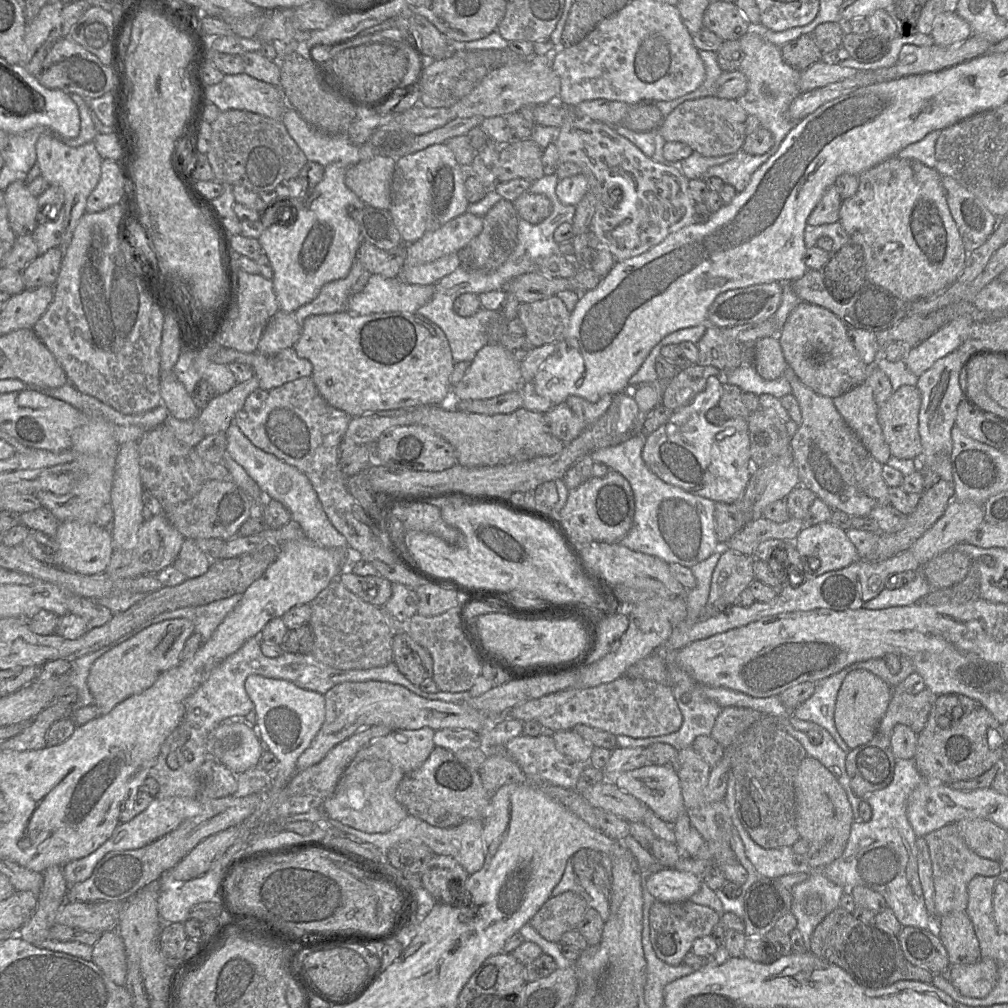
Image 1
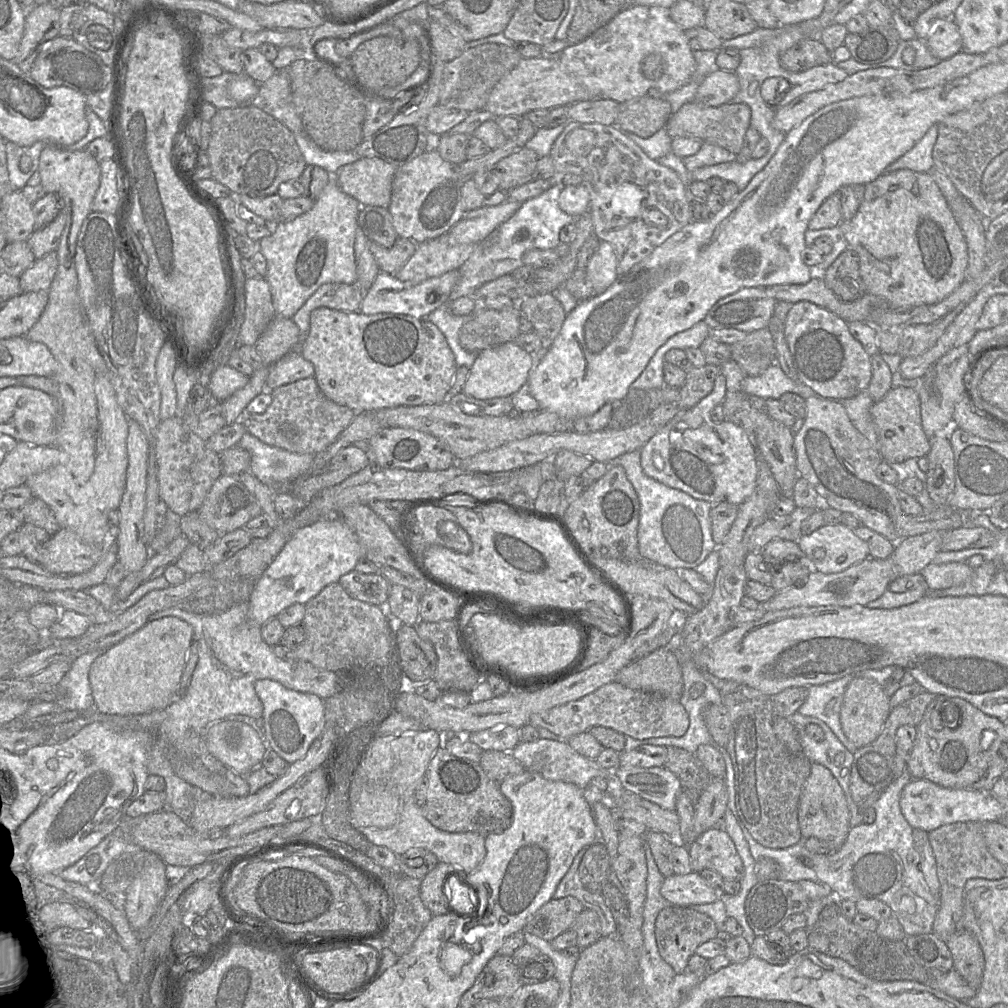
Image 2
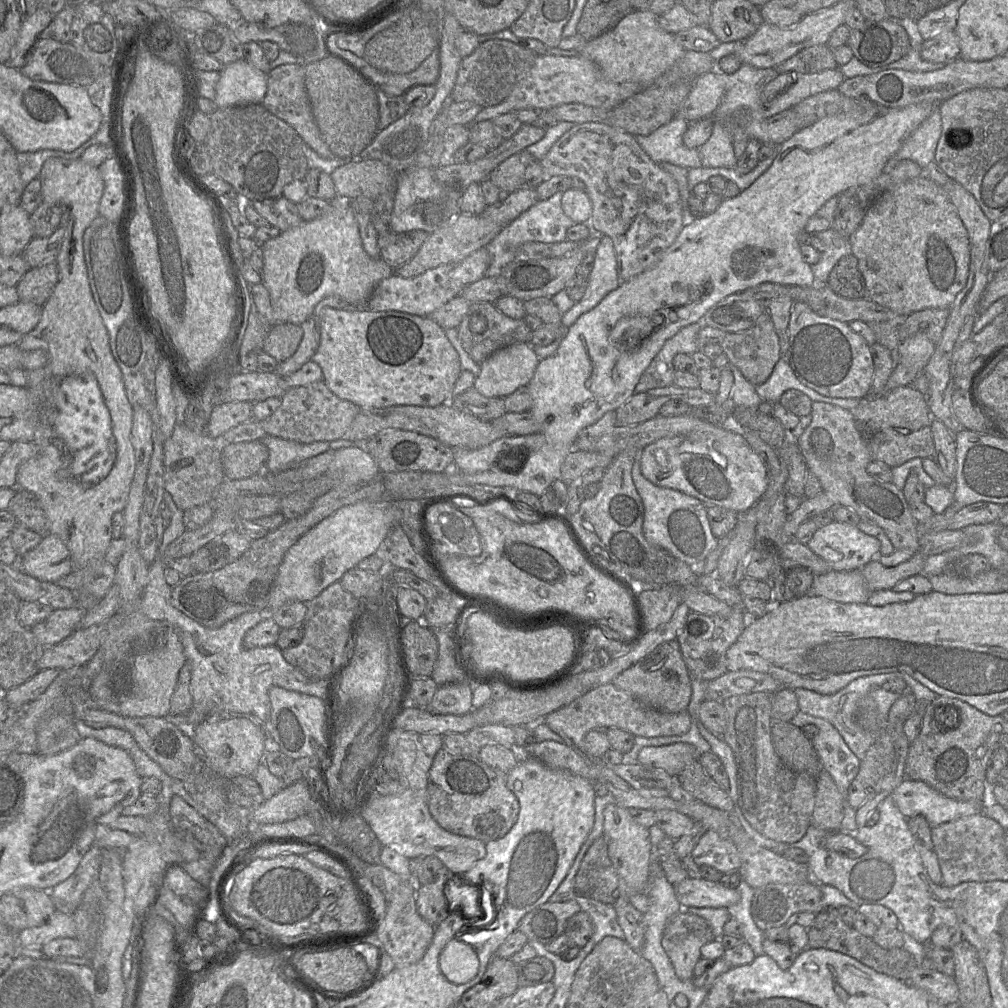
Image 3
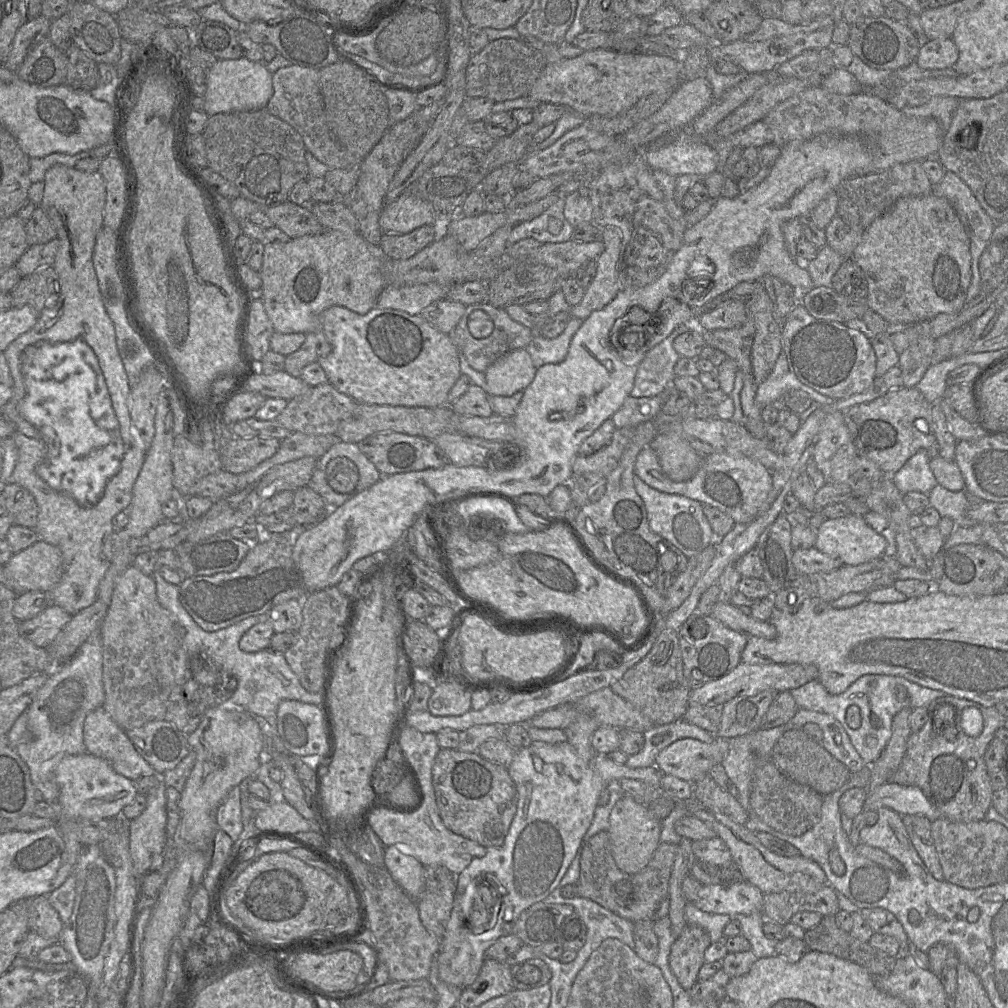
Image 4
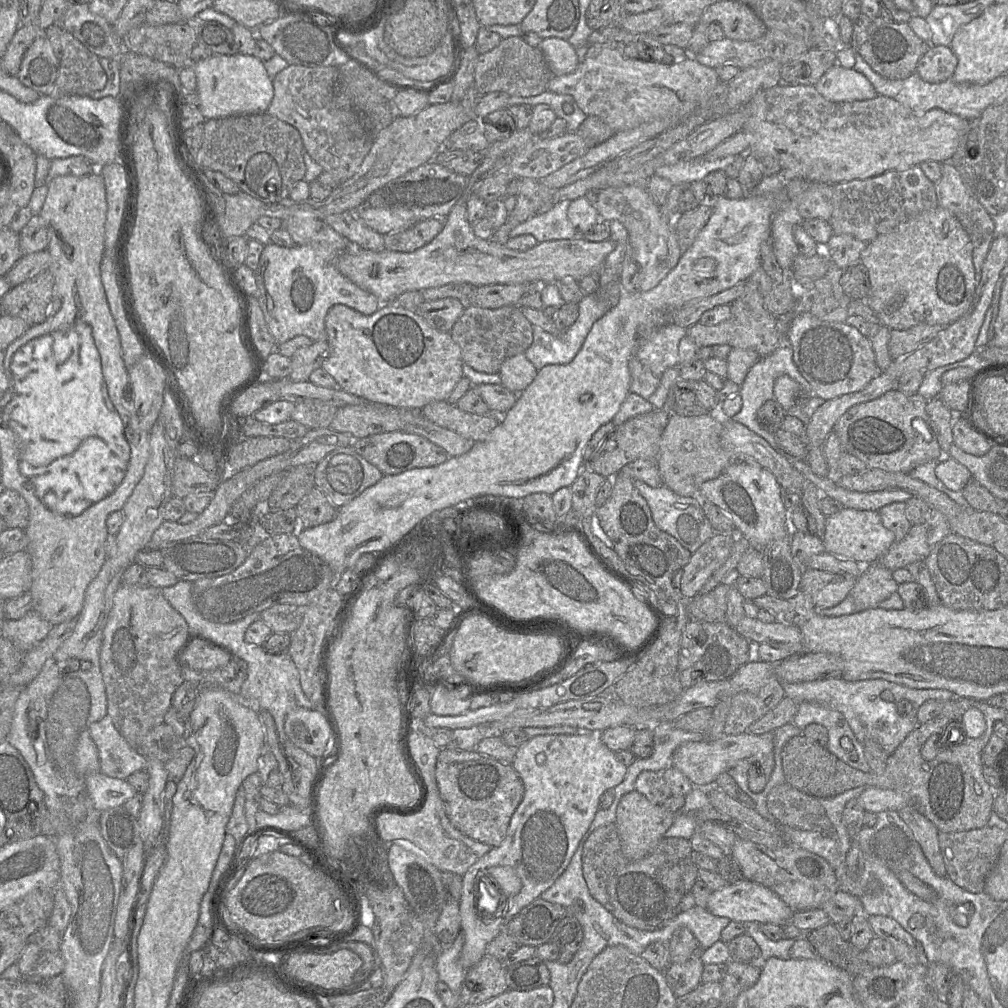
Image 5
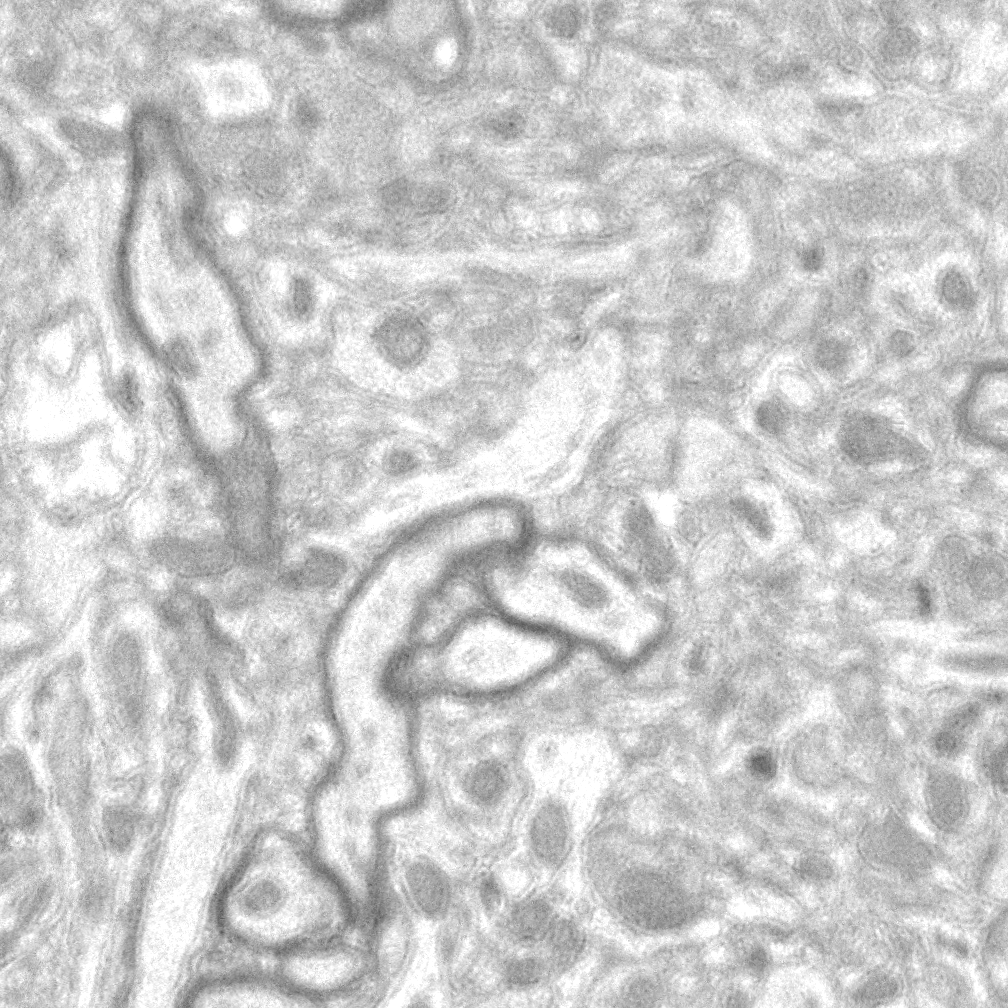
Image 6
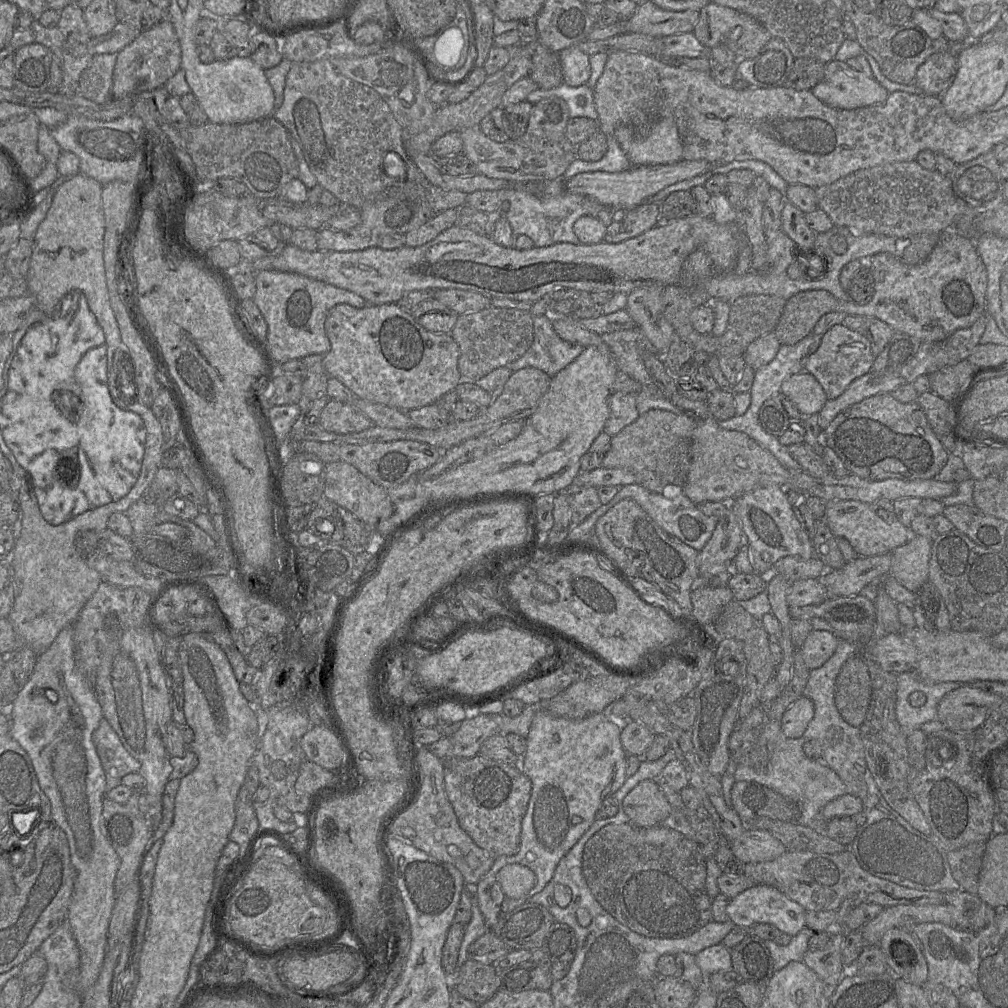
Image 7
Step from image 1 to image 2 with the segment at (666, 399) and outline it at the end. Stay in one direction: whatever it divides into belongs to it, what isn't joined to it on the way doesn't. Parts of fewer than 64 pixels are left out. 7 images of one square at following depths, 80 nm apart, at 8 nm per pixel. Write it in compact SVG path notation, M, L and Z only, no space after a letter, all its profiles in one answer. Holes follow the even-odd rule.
M711 364L693 366L686 372L686 380L680 387L679 401L670 403L677 403L680 409L693 407L713 390L715 379L721 374L720 370L720 366Z

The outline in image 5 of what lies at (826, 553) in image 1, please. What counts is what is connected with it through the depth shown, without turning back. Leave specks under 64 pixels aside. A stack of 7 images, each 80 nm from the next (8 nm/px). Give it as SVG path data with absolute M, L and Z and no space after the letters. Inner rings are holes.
M843 508L826 518L822 542L827 553L867 565L877 562L896 539L895 534L883 525L878 511Z

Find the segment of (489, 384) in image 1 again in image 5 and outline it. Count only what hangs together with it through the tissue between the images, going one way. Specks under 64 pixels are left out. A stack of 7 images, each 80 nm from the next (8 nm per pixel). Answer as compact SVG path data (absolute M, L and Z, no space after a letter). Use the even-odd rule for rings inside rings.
M524 353L507 358L498 372L501 384L513 393L521 393L536 378L538 370Z

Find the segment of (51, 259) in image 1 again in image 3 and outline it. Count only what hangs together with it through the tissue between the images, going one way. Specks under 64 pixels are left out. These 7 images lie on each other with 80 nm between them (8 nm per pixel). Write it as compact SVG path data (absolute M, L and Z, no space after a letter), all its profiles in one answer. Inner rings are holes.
M56 261L29 269L16 285L19 301L43 307L58 282Z

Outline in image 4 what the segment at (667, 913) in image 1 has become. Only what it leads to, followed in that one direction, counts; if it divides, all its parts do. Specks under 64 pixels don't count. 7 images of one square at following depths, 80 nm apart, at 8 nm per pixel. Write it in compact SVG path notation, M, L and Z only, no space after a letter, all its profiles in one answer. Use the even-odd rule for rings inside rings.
M689 924L672 944L669 965L685 990L689 991L697 982L698 972L705 963L704 952L710 944L710 937L703 928Z

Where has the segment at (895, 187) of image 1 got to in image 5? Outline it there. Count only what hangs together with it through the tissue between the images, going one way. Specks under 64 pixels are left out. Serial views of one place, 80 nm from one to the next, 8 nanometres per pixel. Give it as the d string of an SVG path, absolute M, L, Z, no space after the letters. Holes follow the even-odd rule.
M937 206L922 213L865 245L860 257L870 284L865 302L879 322L890 330L906 330L918 324L947 326L961 318L971 307L976 289L972 251L969 235L948 210Z

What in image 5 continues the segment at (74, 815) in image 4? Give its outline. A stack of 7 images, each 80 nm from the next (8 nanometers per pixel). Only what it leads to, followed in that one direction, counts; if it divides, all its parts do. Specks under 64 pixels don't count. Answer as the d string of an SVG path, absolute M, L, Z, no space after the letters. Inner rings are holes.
M101 771L87 776L86 789L93 806L99 812L122 807L137 794L126 779L112 778Z

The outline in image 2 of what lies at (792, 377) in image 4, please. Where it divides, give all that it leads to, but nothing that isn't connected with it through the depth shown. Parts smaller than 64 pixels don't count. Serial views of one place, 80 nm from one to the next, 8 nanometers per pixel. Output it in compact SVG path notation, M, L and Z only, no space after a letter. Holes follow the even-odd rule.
M776 362L761 375L746 375L741 382L741 390L748 396L755 395L764 399L779 399L786 392L796 393L804 399L811 396L824 398L806 384L789 378Z

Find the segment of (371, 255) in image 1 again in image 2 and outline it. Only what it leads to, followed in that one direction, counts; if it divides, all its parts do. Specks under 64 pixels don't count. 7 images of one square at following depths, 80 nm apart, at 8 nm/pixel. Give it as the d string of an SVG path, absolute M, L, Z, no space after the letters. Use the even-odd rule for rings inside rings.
M398 237L391 247L383 247L369 241L370 252L380 272L395 275L413 255L417 247L418 244L409 238Z

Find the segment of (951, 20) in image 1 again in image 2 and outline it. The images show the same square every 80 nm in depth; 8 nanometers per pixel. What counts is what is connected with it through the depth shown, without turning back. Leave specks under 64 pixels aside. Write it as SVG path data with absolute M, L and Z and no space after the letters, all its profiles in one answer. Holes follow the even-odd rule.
M955 21L937 23L926 39L930 53L940 61L947 60L962 51L962 37Z

